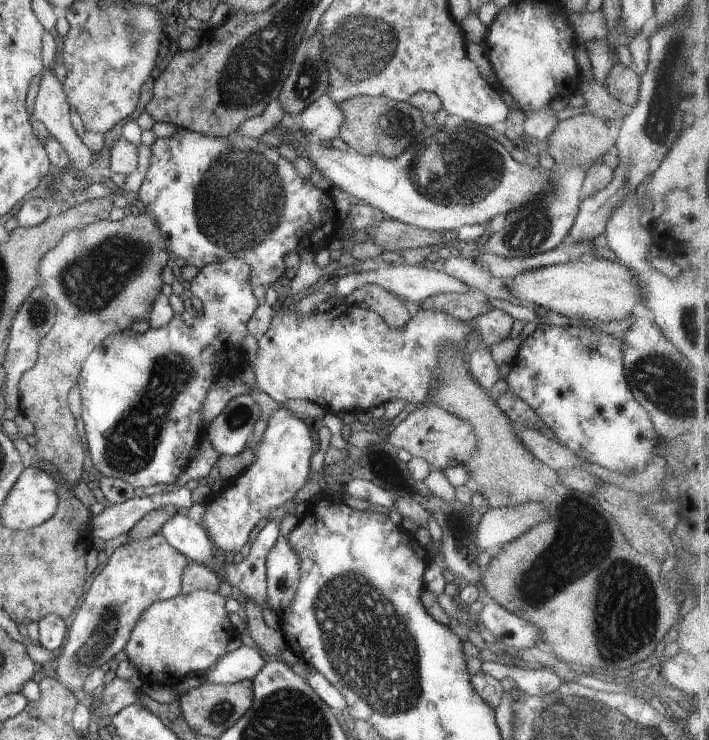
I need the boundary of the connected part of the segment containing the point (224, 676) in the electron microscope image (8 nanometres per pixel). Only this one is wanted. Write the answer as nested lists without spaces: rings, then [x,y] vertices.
[[[242,645],[233,652],[227,651],[214,668],[205,673],[205,680],[212,684],[232,684],[244,679],[253,679],[266,661],[254,648]]]

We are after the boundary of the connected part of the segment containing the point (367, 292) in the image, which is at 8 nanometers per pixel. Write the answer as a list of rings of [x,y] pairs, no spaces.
[[[374,283],[365,284],[344,297],[345,304],[354,305],[357,301],[366,302],[370,309],[384,318],[392,330],[404,328],[412,318],[413,312],[402,299]]]

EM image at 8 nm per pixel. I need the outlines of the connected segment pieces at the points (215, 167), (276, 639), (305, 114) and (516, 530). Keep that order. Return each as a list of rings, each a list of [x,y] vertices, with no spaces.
[[[186,128],[176,129],[173,137],[158,137],[151,144],[150,166],[138,190],[138,204],[157,221],[169,252],[200,269],[210,263],[240,258],[252,268],[249,276],[252,286],[266,287],[285,274],[285,256],[302,252],[307,232],[311,238],[308,247],[314,251],[336,237],[342,223],[331,192],[300,177],[294,164],[284,160],[276,148],[237,132],[214,138]]]
[[[246,598],[245,612],[248,632],[262,652],[279,659],[280,652],[288,648],[288,644],[284,642],[284,636],[279,629],[272,629],[264,622],[263,610],[264,608],[260,608],[254,600]]]
[[[326,93],[298,115],[298,122],[302,126],[302,131],[325,143],[339,136],[344,118],[346,116],[338,108],[338,102],[334,102]]]
[[[518,504],[518,506],[487,508],[480,526],[476,528],[474,545],[477,552],[496,550],[507,542],[522,536],[526,528],[546,520],[546,508],[542,504]]]

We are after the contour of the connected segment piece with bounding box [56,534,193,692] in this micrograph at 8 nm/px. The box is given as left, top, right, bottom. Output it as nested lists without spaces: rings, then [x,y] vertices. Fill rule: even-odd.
[[[160,534],[143,541],[130,541],[108,552],[108,563],[86,592],[86,599],[56,656],[57,680],[72,692],[83,690],[91,671],[100,668],[104,662],[124,650],[143,610],[152,603],[170,600],[182,593],[184,568],[193,562],[170,546],[168,540]]]

